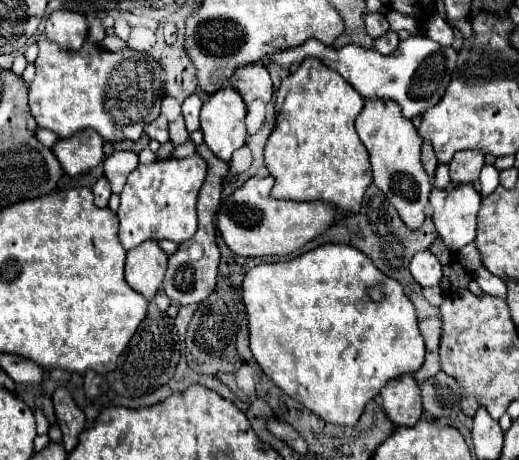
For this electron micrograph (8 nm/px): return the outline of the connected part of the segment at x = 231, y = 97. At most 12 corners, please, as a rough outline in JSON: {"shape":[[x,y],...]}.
{"shape":[[231,86],[201,108],[211,152],[229,162],[247,140],[247,108]]}

